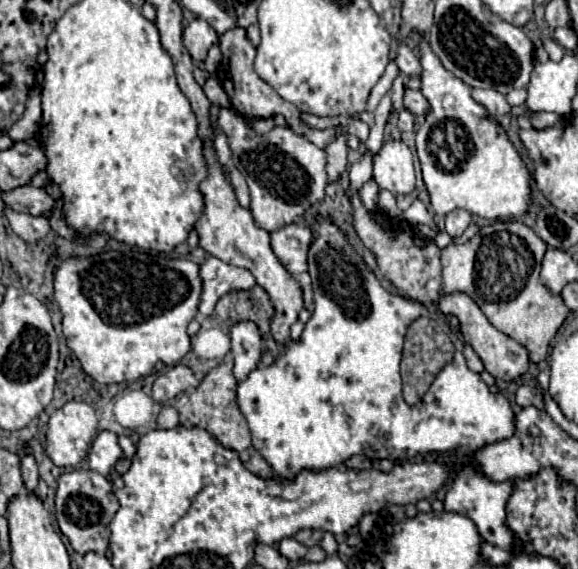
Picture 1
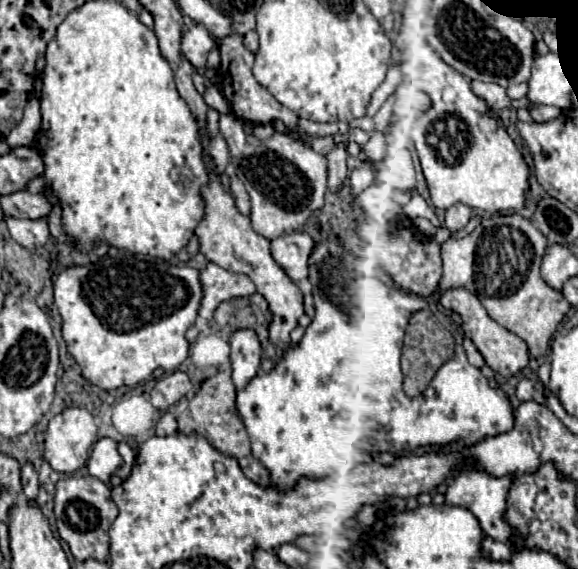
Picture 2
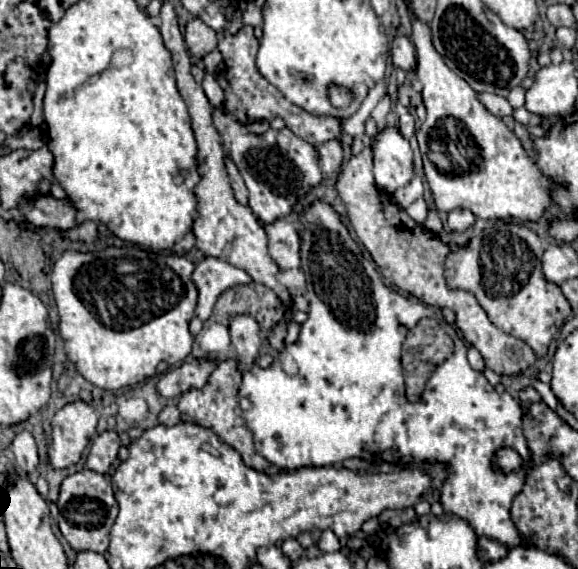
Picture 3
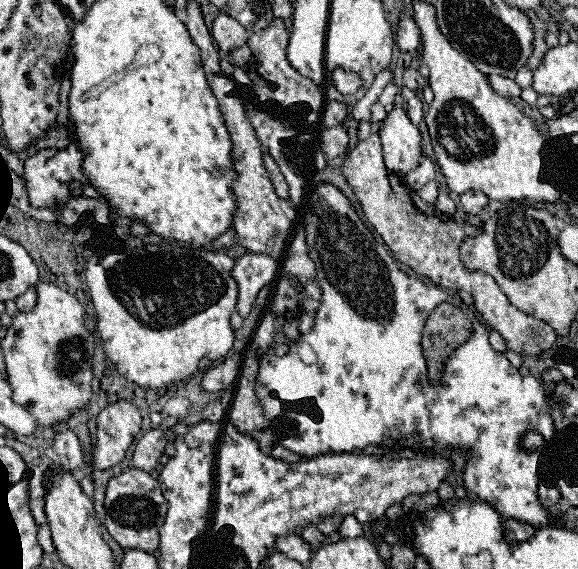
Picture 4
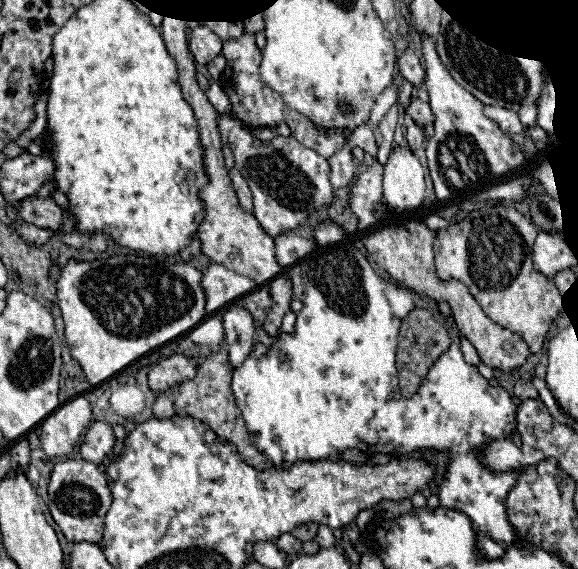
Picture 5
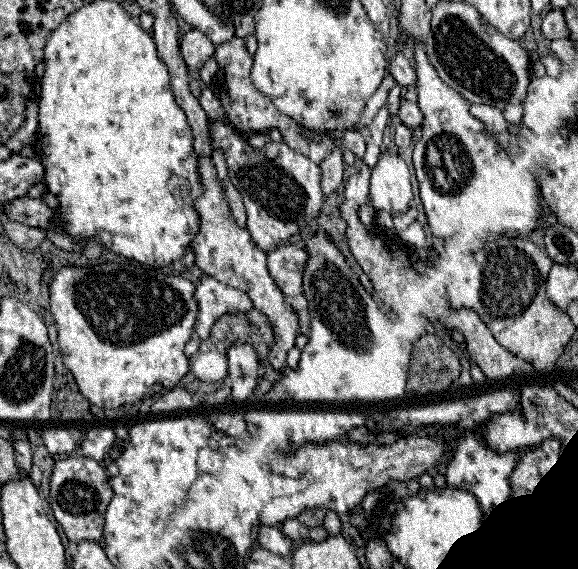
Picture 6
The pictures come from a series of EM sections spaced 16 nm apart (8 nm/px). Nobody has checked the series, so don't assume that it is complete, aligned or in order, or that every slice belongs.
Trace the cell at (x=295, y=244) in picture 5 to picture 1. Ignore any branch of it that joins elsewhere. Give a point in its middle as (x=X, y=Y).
(x=290, y=244)

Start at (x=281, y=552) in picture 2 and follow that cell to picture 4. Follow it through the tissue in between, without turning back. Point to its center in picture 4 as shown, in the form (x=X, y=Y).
(x=312, y=535)

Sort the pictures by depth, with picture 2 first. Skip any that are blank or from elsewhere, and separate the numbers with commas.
2, 1, 6, 5, 3, 4

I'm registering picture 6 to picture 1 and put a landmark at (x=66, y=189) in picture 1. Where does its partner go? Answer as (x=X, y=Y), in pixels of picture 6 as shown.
(x=62, y=199)

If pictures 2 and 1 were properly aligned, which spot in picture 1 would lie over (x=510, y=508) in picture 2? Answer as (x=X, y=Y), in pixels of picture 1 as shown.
(x=509, y=514)

